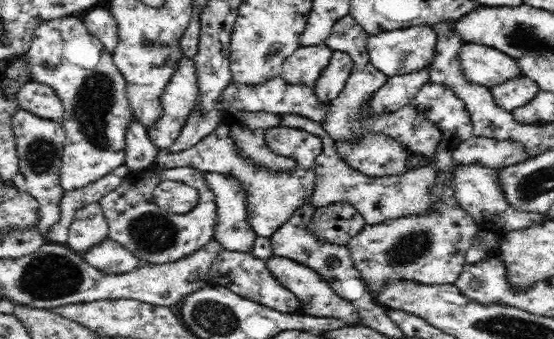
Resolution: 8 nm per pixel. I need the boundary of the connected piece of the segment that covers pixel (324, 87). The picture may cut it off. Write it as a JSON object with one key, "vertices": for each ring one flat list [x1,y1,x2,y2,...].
{"vertices":[[339,50,332,51,329,62,321,70,312,87,317,102,327,106,328,102,339,96,350,75,351,66,352,61,348,54]]}

